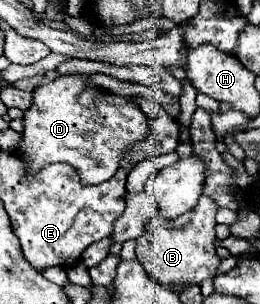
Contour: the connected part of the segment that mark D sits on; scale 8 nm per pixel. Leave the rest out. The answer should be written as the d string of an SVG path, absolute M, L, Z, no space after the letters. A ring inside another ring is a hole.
M68 74L58 76L34 92L34 102L30 110L24 112L24 140L18 146L18 156L28 164L28 172L36 172L52 162L64 162L76 168L82 184L102 184L116 174L124 150L132 142L144 140L148 134L146 114L132 102L132 96L112 94L110 90L92 84L86 74Z

